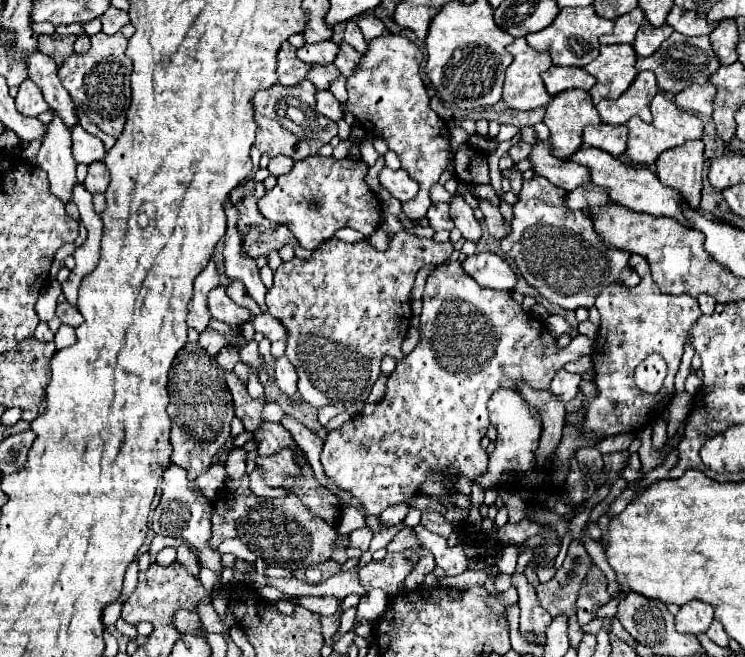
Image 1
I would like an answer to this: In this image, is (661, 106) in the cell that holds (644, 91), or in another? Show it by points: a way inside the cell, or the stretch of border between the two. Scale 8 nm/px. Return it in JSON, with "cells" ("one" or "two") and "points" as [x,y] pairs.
{"cells":"two","points":[[626,125],[630,118],[634,116],[639,116],[644,122],[650,123],[653,120],[650,104],[654,96],[662,92]]}

